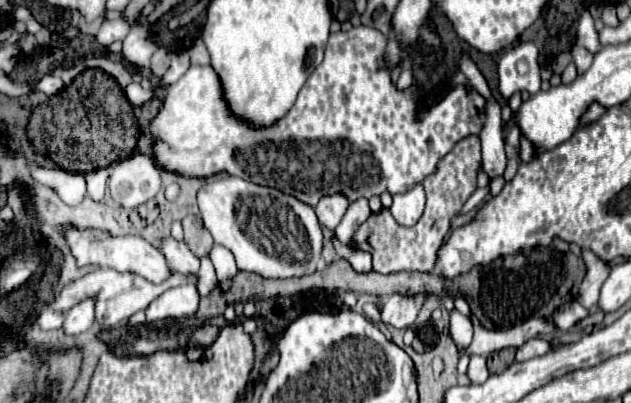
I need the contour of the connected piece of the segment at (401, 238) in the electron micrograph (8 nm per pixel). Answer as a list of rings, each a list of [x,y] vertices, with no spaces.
[[[468,136],[460,142],[454,144],[454,148],[438,162],[436,172],[426,176],[424,186],[426,186],[426,212],[418,220],[414,228],[400,226],[392,214],[384,208],[378,214],[372,214],[356,232],[352,246],[362,248],[372,254],[374,258],[374,270],[382,274],[390,272],[432,272],[434,270],[434,260],[436,252],[446,238],[450,230],[450,218],[460,212],[464,202],[470,198],[470,194],[476,188],[476,172],[480,168],[482,154],[480,154],[480,138],[478,136]]]

